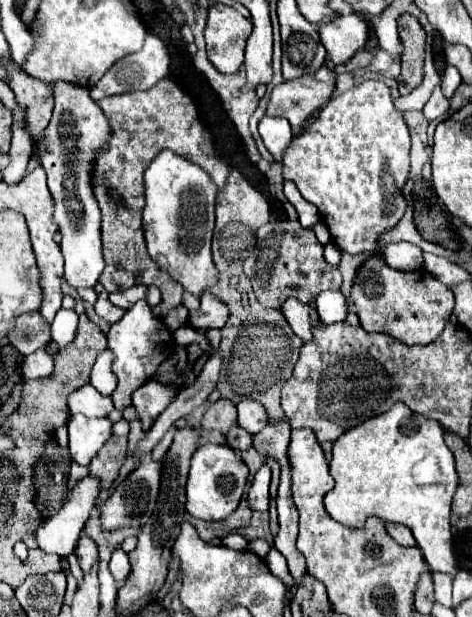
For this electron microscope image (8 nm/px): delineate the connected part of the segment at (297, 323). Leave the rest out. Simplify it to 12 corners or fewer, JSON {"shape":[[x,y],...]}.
{"shape":[[285,299],[281,313],[303,341],[321,323],[317,311],[297,299]]}

